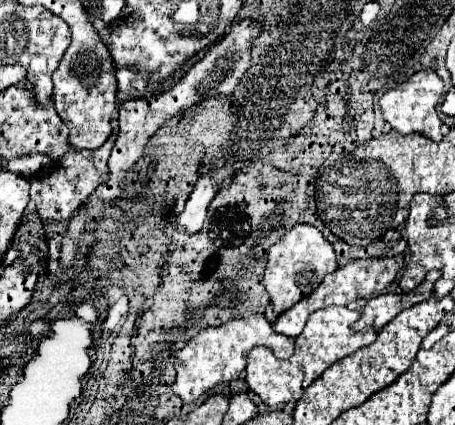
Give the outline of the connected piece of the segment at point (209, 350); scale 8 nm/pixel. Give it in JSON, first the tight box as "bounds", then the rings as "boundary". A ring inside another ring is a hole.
{"bounds":[171,315,293,405],"boundary":[[[249,315],[243,319],[227,321],[221,327],[207,327],[197,333],[195,339],[191,339],[179,353],[177,353],[177,379],[171,387],[175,395],[181,397],[185,405],[195,403],[203,393],[213,389],[219,383],[229,383],[241,377],[247,365],[247,355],[253,347],[267,347],[275,353],[279,359],[289,359],[293,355],[293,339],[291,337],[279,337],[271,329],[271,323],[265,319],[265,315]]]}

